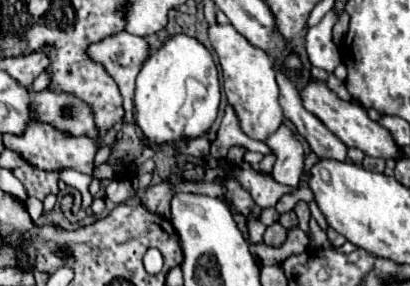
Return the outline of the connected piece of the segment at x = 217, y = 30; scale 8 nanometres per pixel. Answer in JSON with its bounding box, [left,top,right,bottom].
[209,24,283,140]

